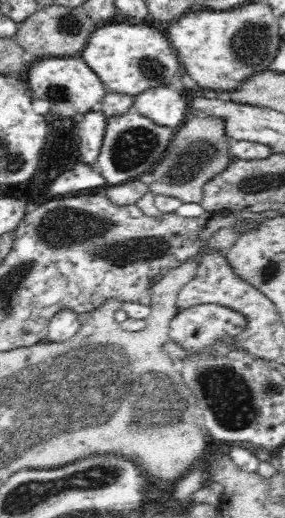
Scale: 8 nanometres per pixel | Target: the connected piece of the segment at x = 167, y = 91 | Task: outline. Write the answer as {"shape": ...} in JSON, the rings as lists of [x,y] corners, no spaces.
{"shape":[[[166,85],[150,87],[132,96],[132,109],[157,125],[178,129],[185,123],[188,97],[187,93],[174,91]]]}

